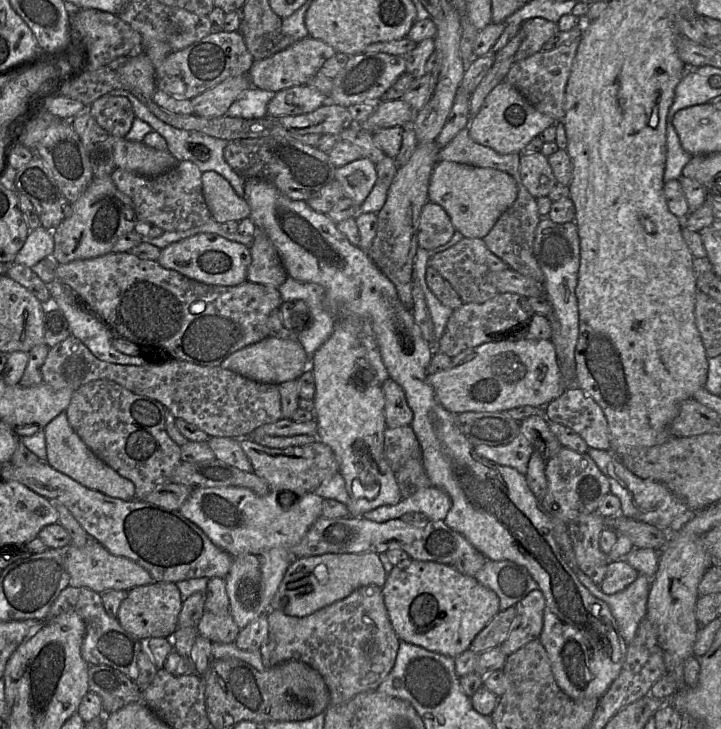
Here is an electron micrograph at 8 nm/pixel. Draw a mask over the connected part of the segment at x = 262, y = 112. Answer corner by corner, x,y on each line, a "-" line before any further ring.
251,86
243,91
230,105
226,115
242,119
257,119
267,116
267,105
275,92

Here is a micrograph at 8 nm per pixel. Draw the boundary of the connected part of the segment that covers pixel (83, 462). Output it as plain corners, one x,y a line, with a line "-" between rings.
66,411
53,418
43,429
46,441
46,462
56,470
70,476
87,488
107,496
130,501
135,497
132,481
120,476
115,470
99,459
81,440
71,427

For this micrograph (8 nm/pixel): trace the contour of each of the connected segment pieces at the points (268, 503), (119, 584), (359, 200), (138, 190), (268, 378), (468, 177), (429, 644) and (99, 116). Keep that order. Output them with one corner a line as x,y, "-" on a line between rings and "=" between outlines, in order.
221,487
192,489
179,512
196,524
217,547
232,557
232,565
224,577
229,599
229,612
237,626
242,629
259,616
267,613
287,568
293,561
292,548
305,536
313,523
322,516
323,499
314,492
297,495
298,500
286,507
278,500
280,492
269,491
259,496
244,487
=
88,538
83,547
69,545
65,549
65,568
70,577
70,585
86,587
97,593
107,591
129,591
138,586
154,582
150,573
138,563
121,556
111,554
94,538
=
361,157
344,166
336,167
335,180
340,184
344,197
360,207
377,181
375,163
=
178,161
169,171
155,177
121,168
115,168
110,176
118,190
132,200
138,222
150,223
163,231
185,231
211,218
202,191
202,172
190,161
=
266,337
262,341
238,350
227,357
221,368
240,374
253,381
279,385
298,378
309,370
310,357
297,339
=
451,161
437,162
428,187
429,202
440,205
446,211
455,230
464,238
483,239
516,198
517,185
509,174
=
408,559
394,565
387,575
386,582
382,587
382,593
391,624
401,641
409,642
421,646
427,650
444,654
453,658
456,658
463,651
467,650
475,636
492,620
496,614
500,612
498,595
493,590
478,582
475,576
464,575
452,565
433,561
=
105,94
88,107
97,124
113,137
123,138
131,129
135,114
129,99

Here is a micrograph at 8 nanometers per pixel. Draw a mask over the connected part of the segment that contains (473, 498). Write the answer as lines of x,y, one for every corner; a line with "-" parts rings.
247,178
244,199
250,207
249,219
258,232
265,233
275,246
289,277
315,283
325,290
325,307
336,318
368,319
377,340
382,362
390,378
402,387
413,412
410,425
421,449
421,459
431,485
445,491
451,498
451,508
445,523
463,535
486,559
509,560
525,567
537,582
545,597
543,628
539,640
547,651
552,672
560,689
574,700
600,698
618,677
624,664
627,643
622,637
610,608
584,586
567,563
554,540
554,528
532,490
526,476
510,466
503,466
480,457
456,425
457,414
447,411
438,402
435,391
427,381
427,367
435,349
423,336
412,312
402,303
394,284
372,262
359,246
352,245
327,214
314,211
303,200
291,200
271,184

